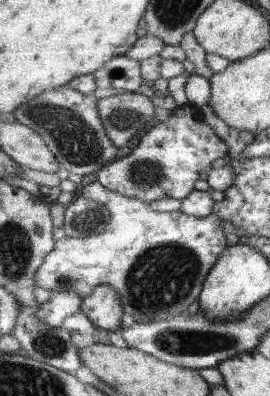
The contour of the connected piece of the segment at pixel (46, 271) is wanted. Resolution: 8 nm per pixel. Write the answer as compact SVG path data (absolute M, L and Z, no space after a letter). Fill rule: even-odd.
M94 181L79 187L76 195L104 204L112 214L102 234L86 238L65 236L58 239L55 249L46 256L44 264L36 271L36 282L51 292L76 290L82 297L96 292L96 286L110 285L120 293L125 317L131 322L150 322L168 319L186 313L192 302L199 300L208 274L228 250L226 232L222 230L222 219L216 214L198 218L181 211L162 213L152 208L142 198L130 198L110 190L103 183Z

